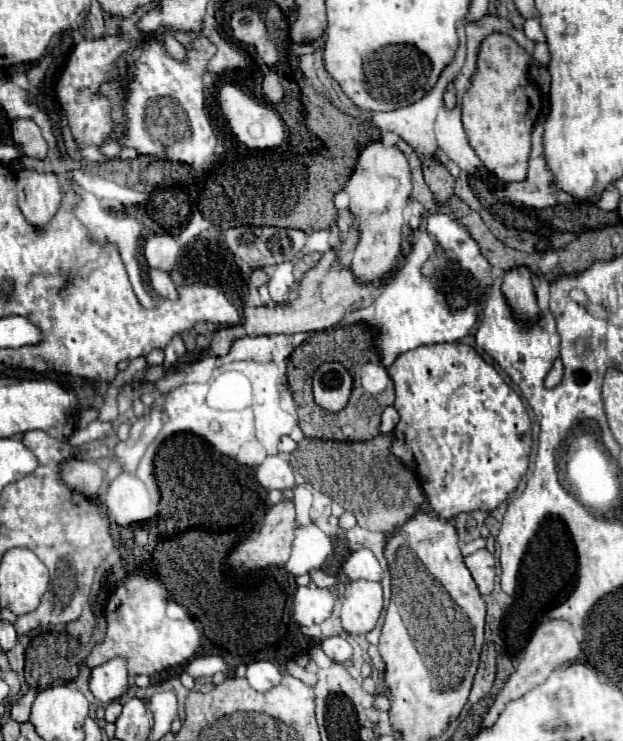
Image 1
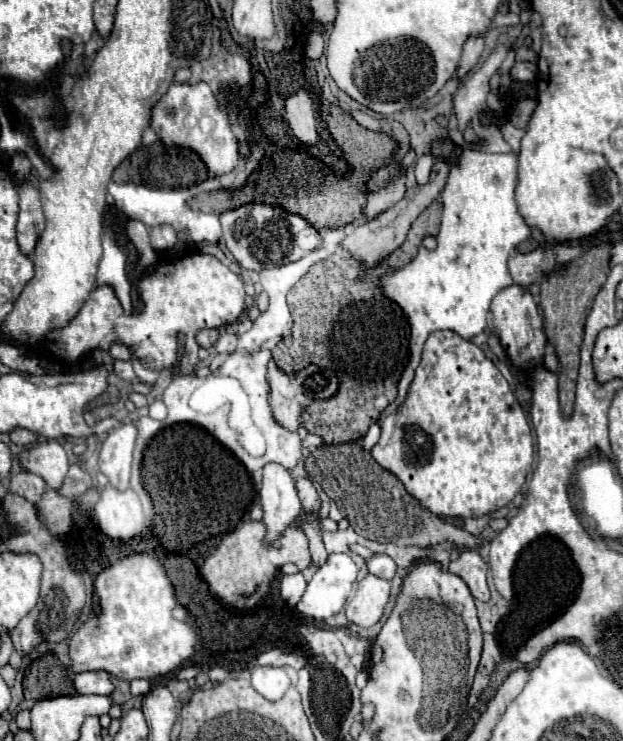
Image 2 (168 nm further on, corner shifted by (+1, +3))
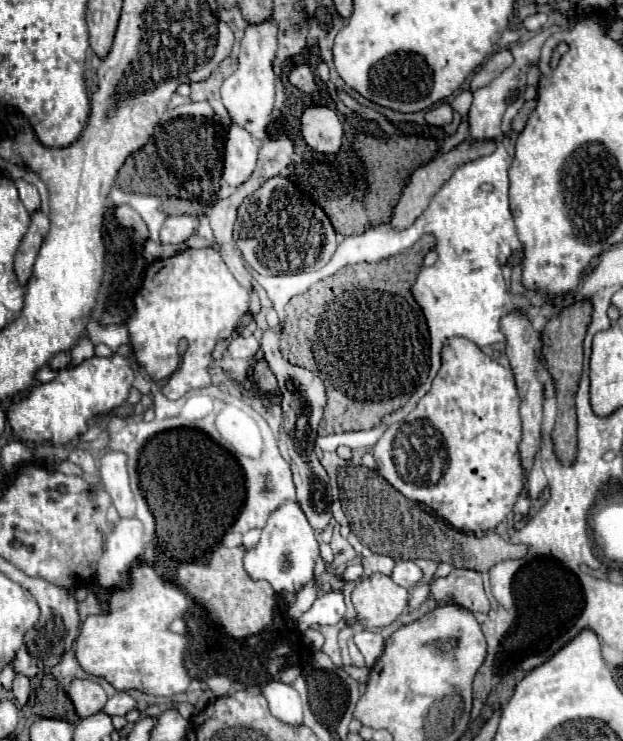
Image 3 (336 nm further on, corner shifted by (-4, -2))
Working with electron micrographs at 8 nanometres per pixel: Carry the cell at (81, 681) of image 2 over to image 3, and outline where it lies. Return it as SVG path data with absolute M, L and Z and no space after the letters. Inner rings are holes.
M91 678L74 680L68 688L68 696L72 698L74 708L80 718L88 718L88 716L100 712L108 700L101 684L94 682Z

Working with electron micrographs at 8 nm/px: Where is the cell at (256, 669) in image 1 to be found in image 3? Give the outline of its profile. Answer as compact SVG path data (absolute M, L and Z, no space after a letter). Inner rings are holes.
M270 680L264 688L262 688L264 698L268 700L270 712L286 722L286 724L302 724L302 704L300 704L300 696L298 692L280 682L280 680Z

